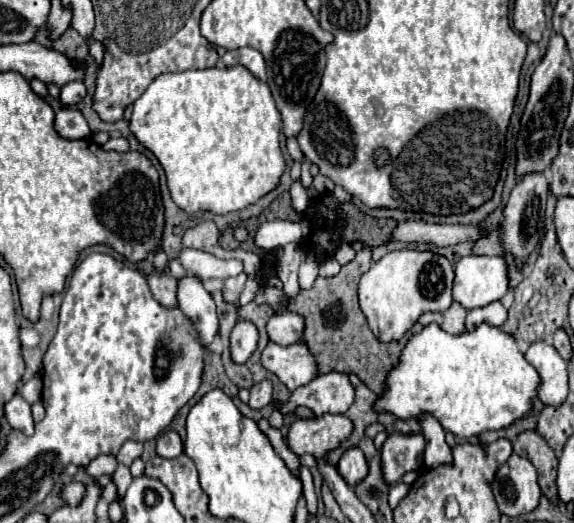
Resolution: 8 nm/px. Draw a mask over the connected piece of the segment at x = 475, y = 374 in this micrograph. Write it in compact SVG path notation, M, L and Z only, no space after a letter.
M430 323L422 329L422 333L410 337L408 345L402 351L400 365L388 373L386 391L380 395L376 411L394 413L404 421L410 417L422 417L424 413L430 413L440 421L444 431L468 439L484 431L506 429L516 419L526 417L534 409L534 397L538 395L538 387L540 387L538 371L518 351L516 339L512 339L512 335L504 333L500 327L482 323L476 331L472 333L466 331L456 337L442 331L436 323Z

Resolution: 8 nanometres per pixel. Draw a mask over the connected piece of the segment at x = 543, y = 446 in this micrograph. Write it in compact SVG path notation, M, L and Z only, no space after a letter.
M524 431L516 437L514 445L514 453L520 457L526 457L532 461L532 465L538 471L540 477L540 489L542 495L550 499L550 503L558 505L558 491L556 491L556 467L558 467L558 459L554 455L554 451L550 449L550 445L536 433L536 431Z

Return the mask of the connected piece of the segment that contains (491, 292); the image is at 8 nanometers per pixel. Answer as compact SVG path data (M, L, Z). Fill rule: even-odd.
M468 255L456 263L454 299L466 309L486 307L508 291L508 263L504 257Z

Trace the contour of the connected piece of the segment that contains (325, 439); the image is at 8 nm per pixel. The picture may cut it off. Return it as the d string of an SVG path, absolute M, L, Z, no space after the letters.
M320 415L312 419L298 419L288 433L288 447L296 455L310 453L324 459L330 451L338 449L352 433L354 425L346 415Z

